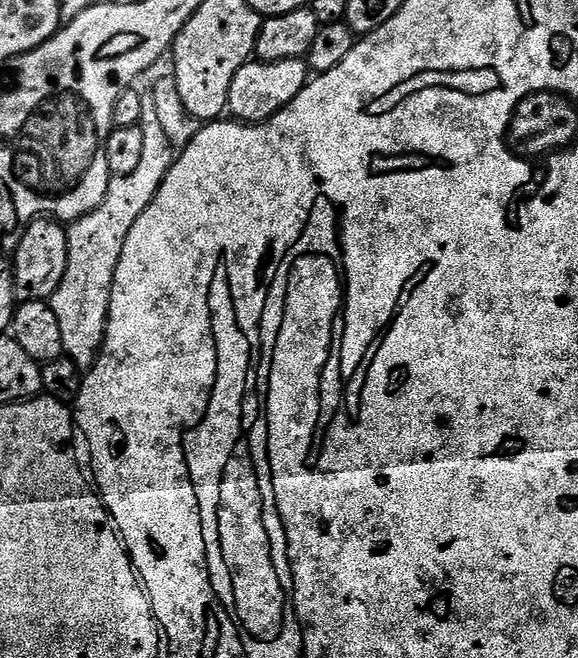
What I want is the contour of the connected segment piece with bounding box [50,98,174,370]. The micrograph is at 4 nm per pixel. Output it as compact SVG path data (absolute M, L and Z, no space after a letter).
M150 98L144 101L142 127L146 146L142 150L141 164L131 174L113 176L104 201L90 214L67 225L68 265L50 303L54 315L58 317L58 327L62 329L64 355L70 357L82 370L91 369L104 345L114 270L118 266L118 258L122 258L126 234L130 234L134 222L142 218L142 210L154 202L154 194L158 194L174 159L174 147L163 133L157 108Z

